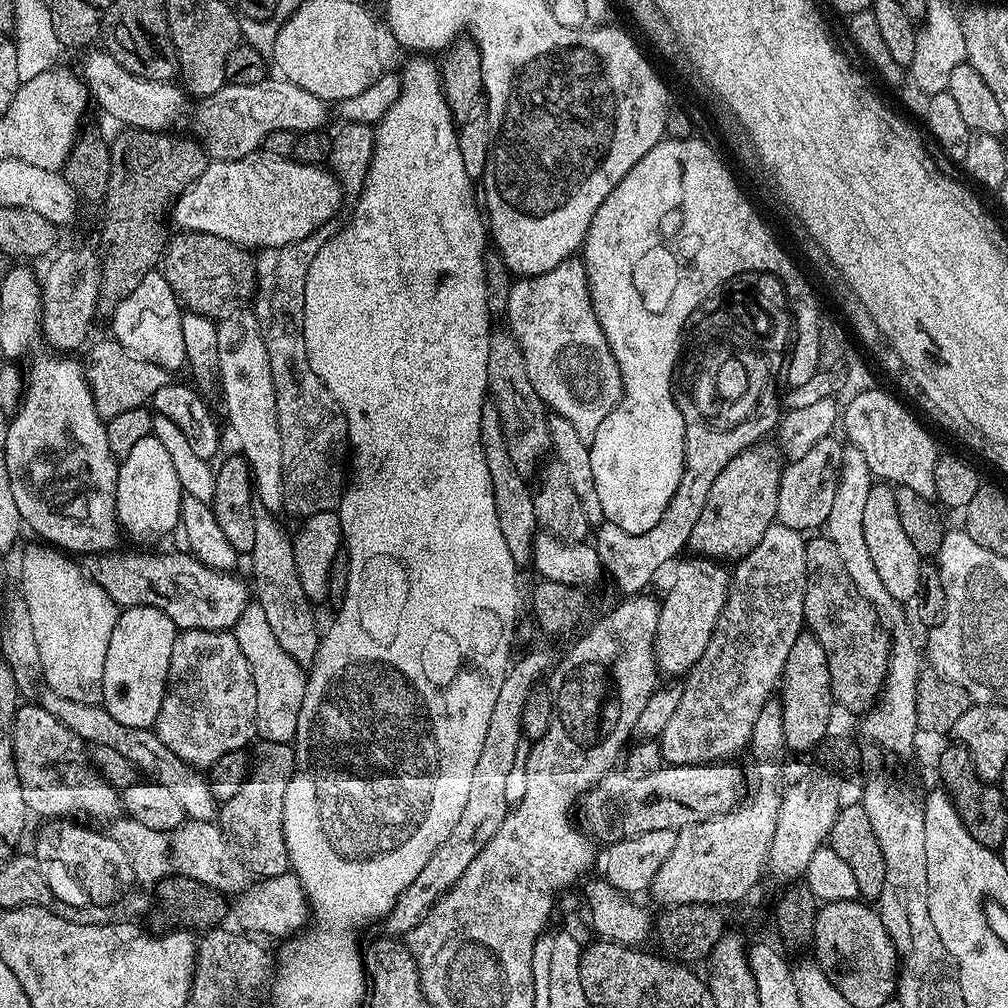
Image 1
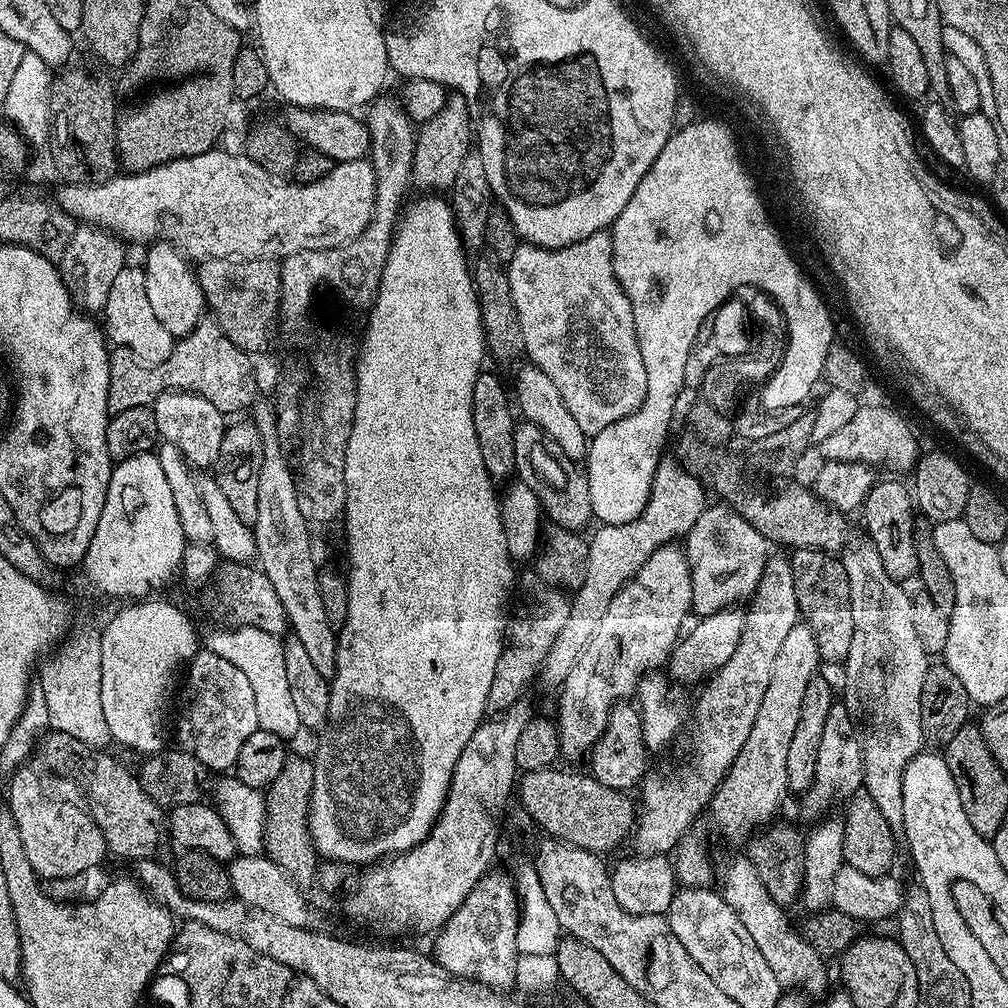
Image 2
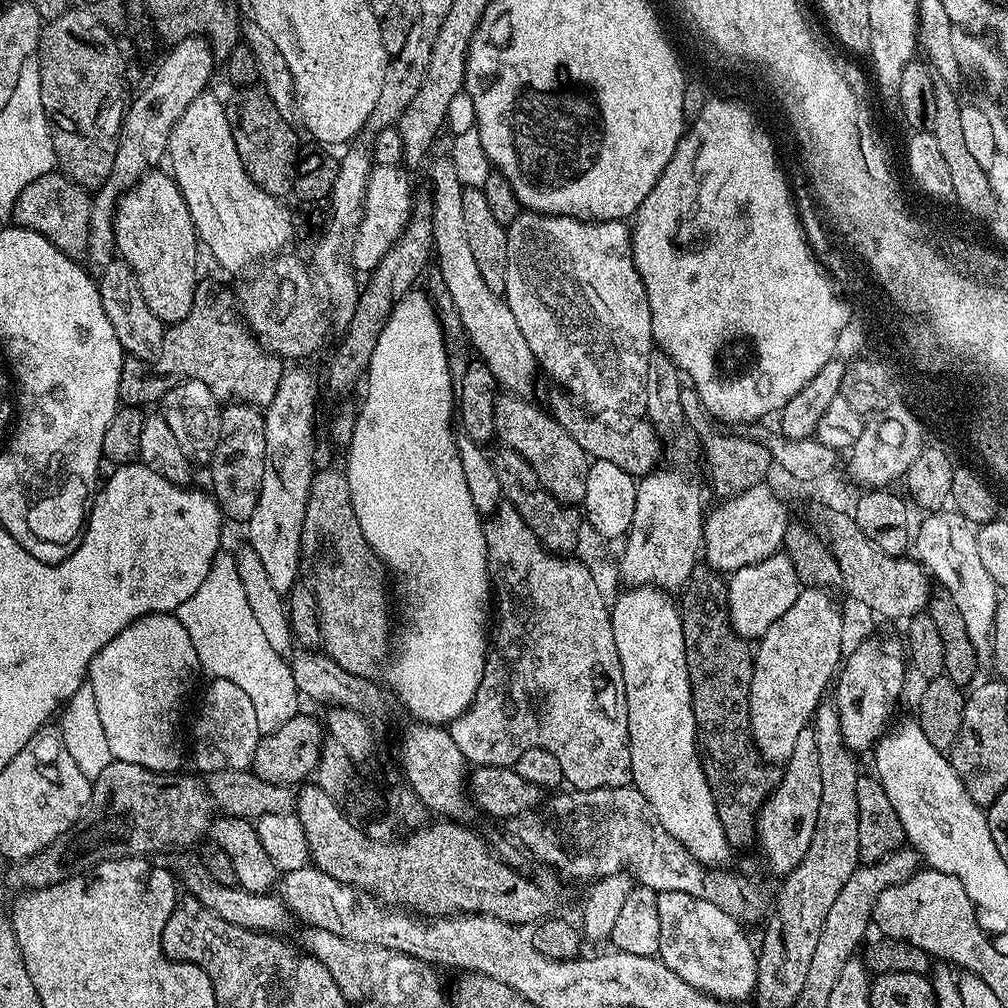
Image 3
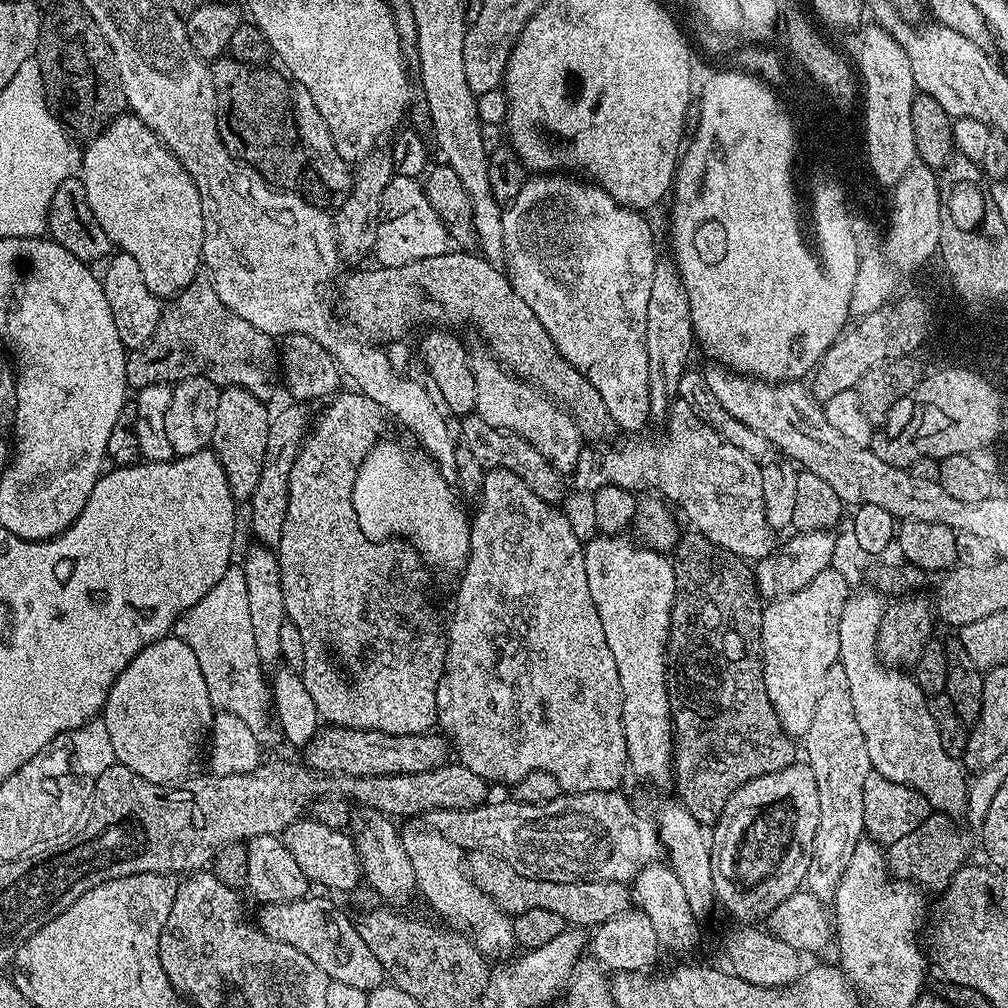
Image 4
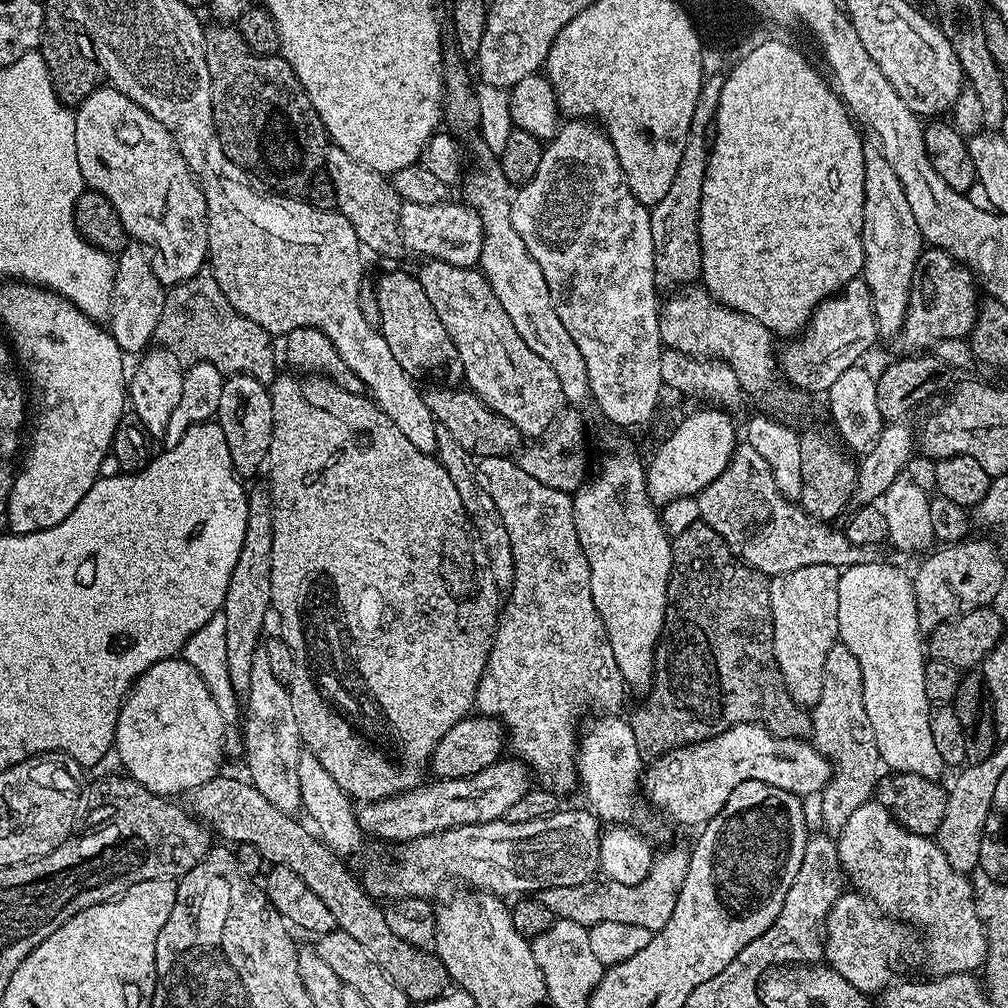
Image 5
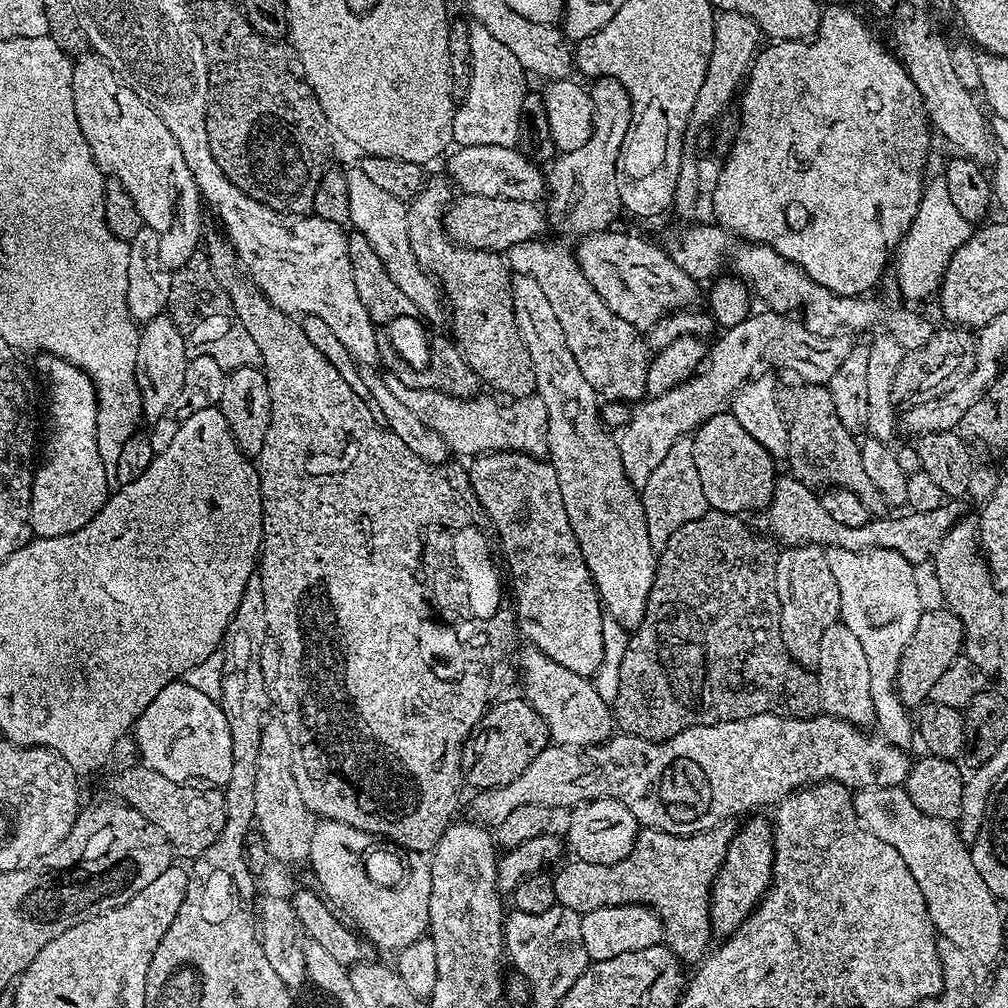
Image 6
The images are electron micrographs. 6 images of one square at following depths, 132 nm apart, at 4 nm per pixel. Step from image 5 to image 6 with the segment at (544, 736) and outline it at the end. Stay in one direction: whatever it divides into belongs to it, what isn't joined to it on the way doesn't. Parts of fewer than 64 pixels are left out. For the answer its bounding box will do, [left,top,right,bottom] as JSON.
[468,452,606,678]

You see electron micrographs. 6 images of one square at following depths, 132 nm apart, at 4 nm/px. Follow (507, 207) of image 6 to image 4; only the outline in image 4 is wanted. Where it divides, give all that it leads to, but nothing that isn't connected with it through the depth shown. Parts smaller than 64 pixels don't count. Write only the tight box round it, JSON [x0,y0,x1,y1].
[374,175,450,267]

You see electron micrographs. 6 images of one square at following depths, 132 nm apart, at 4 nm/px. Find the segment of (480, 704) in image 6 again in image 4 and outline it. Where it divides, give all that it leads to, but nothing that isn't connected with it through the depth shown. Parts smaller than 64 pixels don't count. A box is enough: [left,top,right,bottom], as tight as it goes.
[278,390,446,736]

